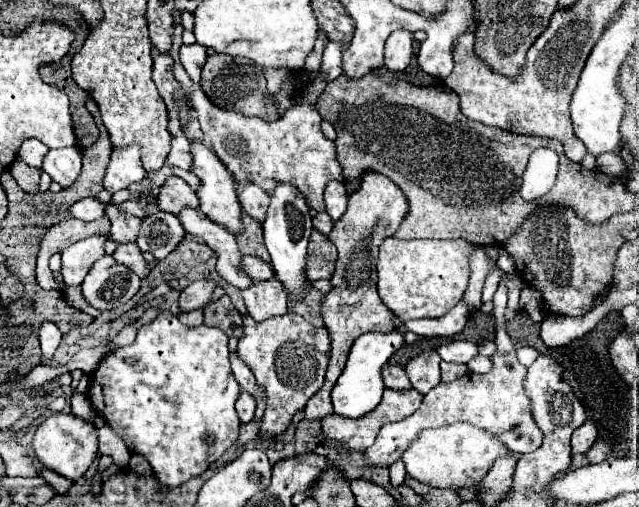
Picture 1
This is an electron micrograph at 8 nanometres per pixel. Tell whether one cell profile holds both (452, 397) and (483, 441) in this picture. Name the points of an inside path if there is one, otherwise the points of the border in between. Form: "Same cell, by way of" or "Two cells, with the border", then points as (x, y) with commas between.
Two cells, with the border (402, 459), (406, 449), (409, 449), (409, 446), (423, 430), (457, 422), (469, 423), (492, 432), (509, 448), (510, 453)

